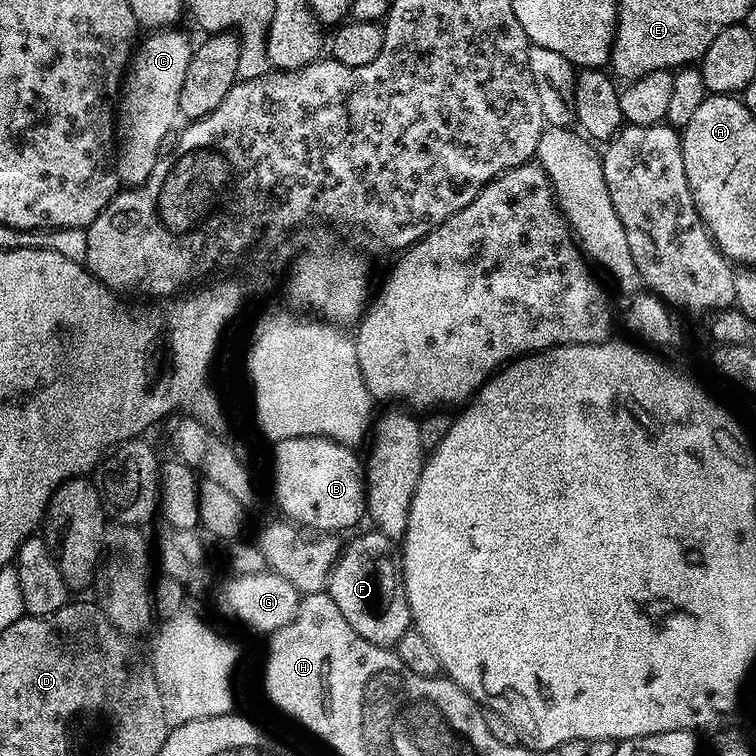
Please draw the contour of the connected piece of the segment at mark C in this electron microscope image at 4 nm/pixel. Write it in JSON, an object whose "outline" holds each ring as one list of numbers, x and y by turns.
{"outline":[[169,26,163,30,152,30,148,36,135,45,130,57,130,63,124,73,122,81,122,95,118,100,116,113,116,178,124,186,142,186,146,178,150,178,150,170,154,170,159,154,159,142,165,135,177,127,176,120,180,116,178,94,182,90,182,78,186,78,186,66,190,66,193,41,188,41,188,36,176,26]]}

